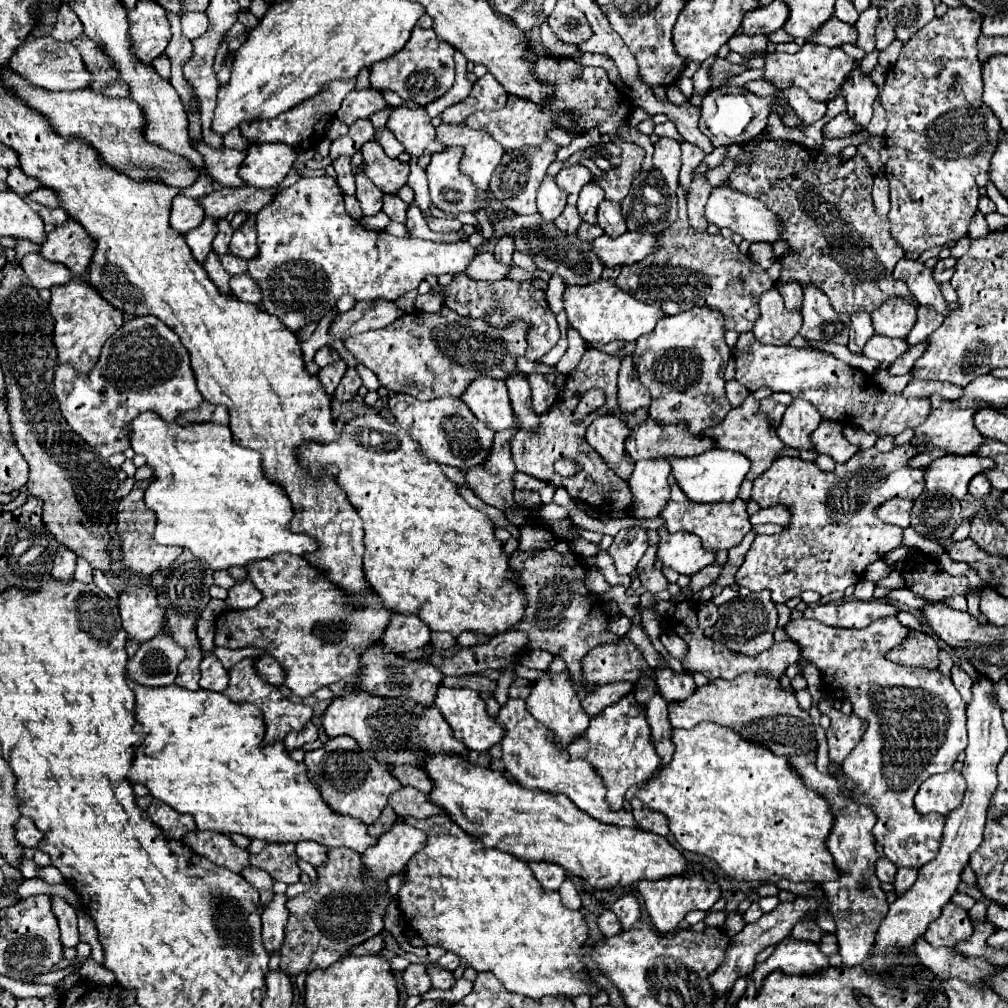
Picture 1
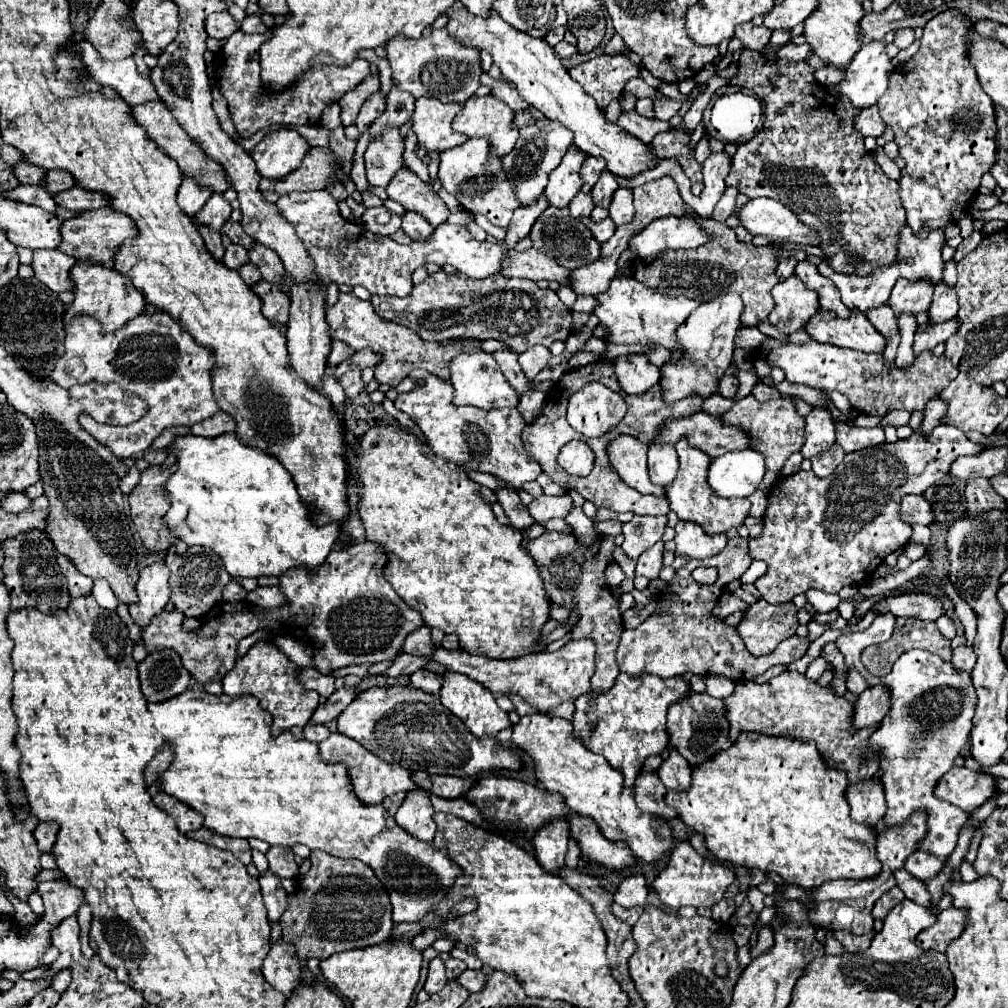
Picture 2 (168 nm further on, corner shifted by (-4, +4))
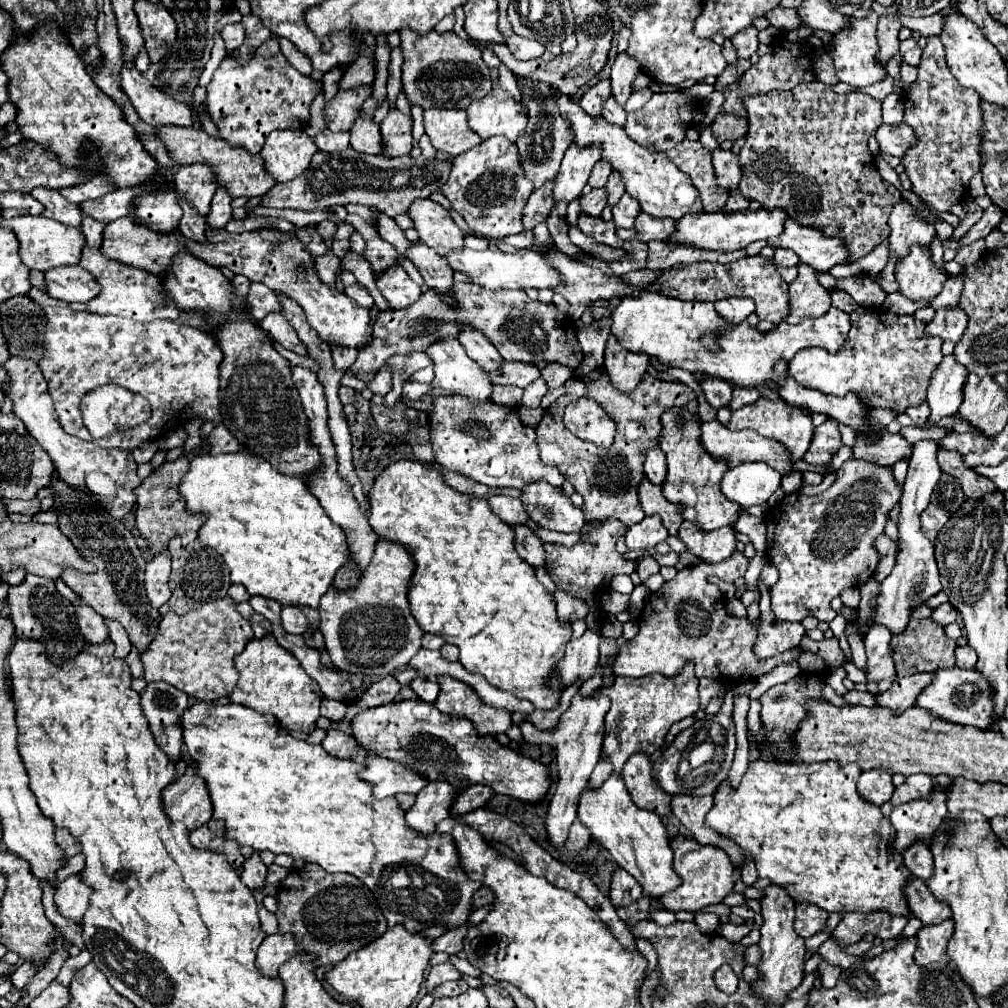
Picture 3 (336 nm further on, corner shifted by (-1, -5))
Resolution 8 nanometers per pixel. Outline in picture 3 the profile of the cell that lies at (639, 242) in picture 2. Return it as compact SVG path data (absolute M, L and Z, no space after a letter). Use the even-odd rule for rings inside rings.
M757 209L757 211L719 211L719 213L691 213L675 223L677 233L669 237L671 243L677 245L695 245L699 249L713 251L737 251L745 249L749 243L759 239L771 239L783 233L783 225L787 221L787 213L783 209Z

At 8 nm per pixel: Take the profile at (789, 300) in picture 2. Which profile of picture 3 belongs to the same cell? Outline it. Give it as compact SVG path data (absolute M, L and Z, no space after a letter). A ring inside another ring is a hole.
M799 263L799 275L789 285L791 313L785 321L801 323L801 319L817 319L831 307L831 293L819 283L817 271L805 263Z

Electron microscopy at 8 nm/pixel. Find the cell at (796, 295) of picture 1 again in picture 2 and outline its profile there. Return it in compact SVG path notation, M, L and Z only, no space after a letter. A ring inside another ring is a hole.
M794 258L782 260L782 262L778 264L778 270L776 270L776 276L778 276L778 280L782 282L782 280L786 280L786 278L794 276L794 268L796 268L796 264L798 264L798 260L794 260Z

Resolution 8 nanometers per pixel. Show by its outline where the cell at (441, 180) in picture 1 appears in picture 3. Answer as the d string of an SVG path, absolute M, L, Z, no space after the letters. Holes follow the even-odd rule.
M495 135L495 137L485 139L481 145L469 149L467 153L461 153L461 155L455 157L449 181L445 183L445 187L441 191L451 201L453 209L465 219L465 223L473 231L479 231L489 239L503 239L507 235L517 235L517 233L523 231L523 223L521 223L523 207L525 207L529 195L533 193L533 183L525 177L525 171L519 163L517 145L511 143L503 135Z

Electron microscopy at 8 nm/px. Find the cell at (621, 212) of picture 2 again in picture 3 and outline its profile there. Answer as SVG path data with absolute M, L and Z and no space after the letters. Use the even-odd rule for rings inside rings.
M625 193L619 199L619 203L613 207L613 221L617 227L629 229L629 227L633 227L633 221L639 213L641 213L641 205L629 193Z

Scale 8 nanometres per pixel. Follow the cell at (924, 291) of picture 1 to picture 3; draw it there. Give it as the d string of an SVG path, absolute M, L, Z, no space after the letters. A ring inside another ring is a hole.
M901 199L889 217L889 227L891 227L891 235L889 235L889 247L891 253L899 253L899 257L903 257L911 245L929 245L933 241L935 235L935 225L923 217L919 217L911 203Z

